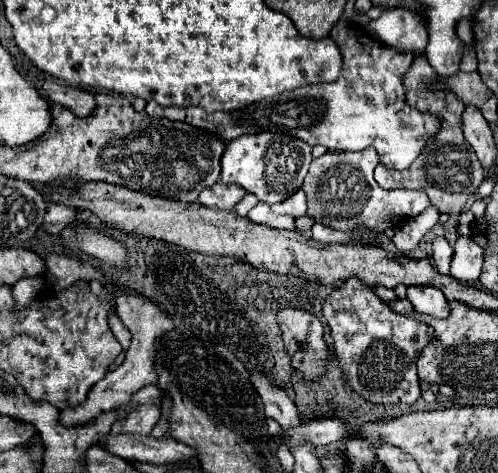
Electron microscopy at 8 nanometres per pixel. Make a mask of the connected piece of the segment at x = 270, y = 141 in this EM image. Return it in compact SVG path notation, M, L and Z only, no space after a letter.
M261 132L251 136L239 136L231 140L221 156L221 180L225 184L239 184L247 192L255 194L261 202L277 204L287 200L303 184L309 170L311 146L295 136L281 132Z

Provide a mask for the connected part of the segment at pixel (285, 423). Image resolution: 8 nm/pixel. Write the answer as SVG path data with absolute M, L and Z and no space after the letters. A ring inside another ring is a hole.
M263 374L253 376L253 386L265 404L267 418L273 418L275 422L279 422L283 430L297 428L301 424L297 406L281 388L275 388Z

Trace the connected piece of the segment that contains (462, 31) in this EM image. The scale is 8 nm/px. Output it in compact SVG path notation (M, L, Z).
M461 20L457 24L457 36L465 42L465 44L471 44L473 42L473 30L471 30L471 22L469 20Z

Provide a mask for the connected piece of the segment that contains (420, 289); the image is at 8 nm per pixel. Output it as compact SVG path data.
M409 286L407 298L411 300L415 312L419 312L419 314L429 314L435 318L447 318L451 312L449 300L435 286Z

